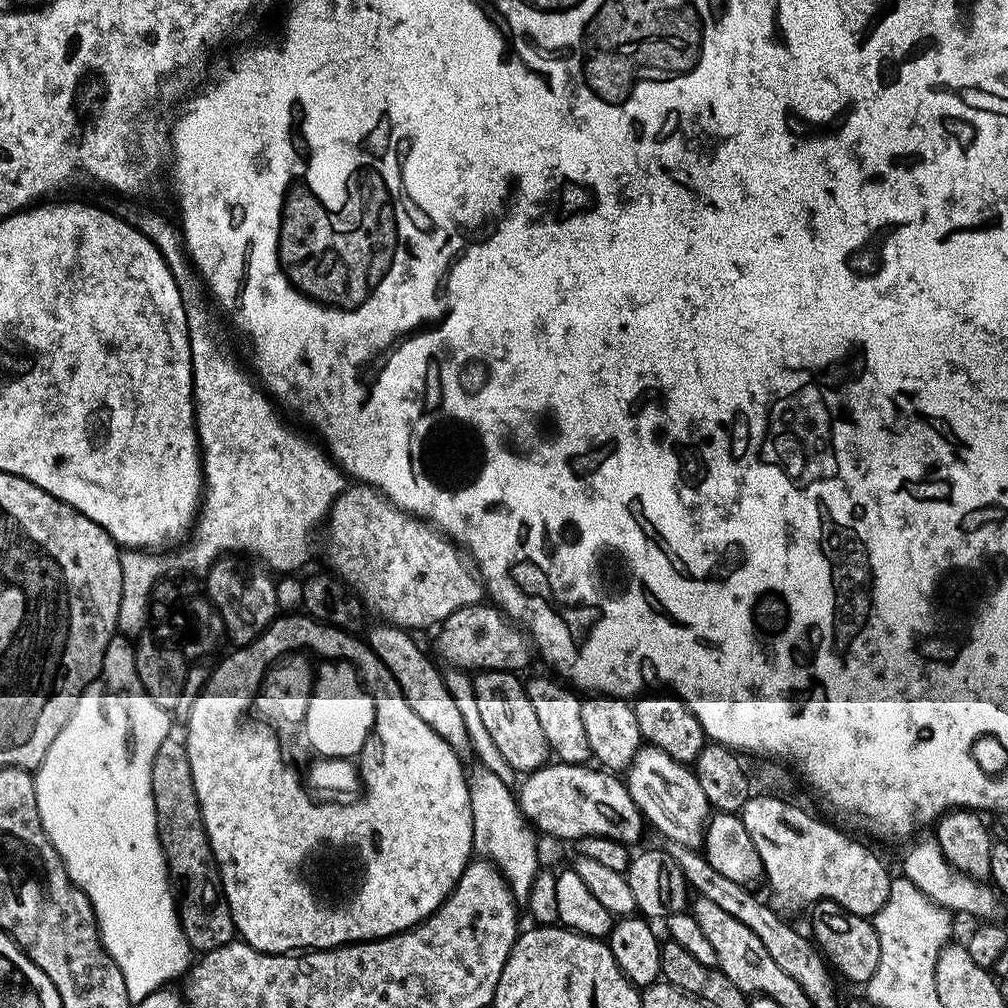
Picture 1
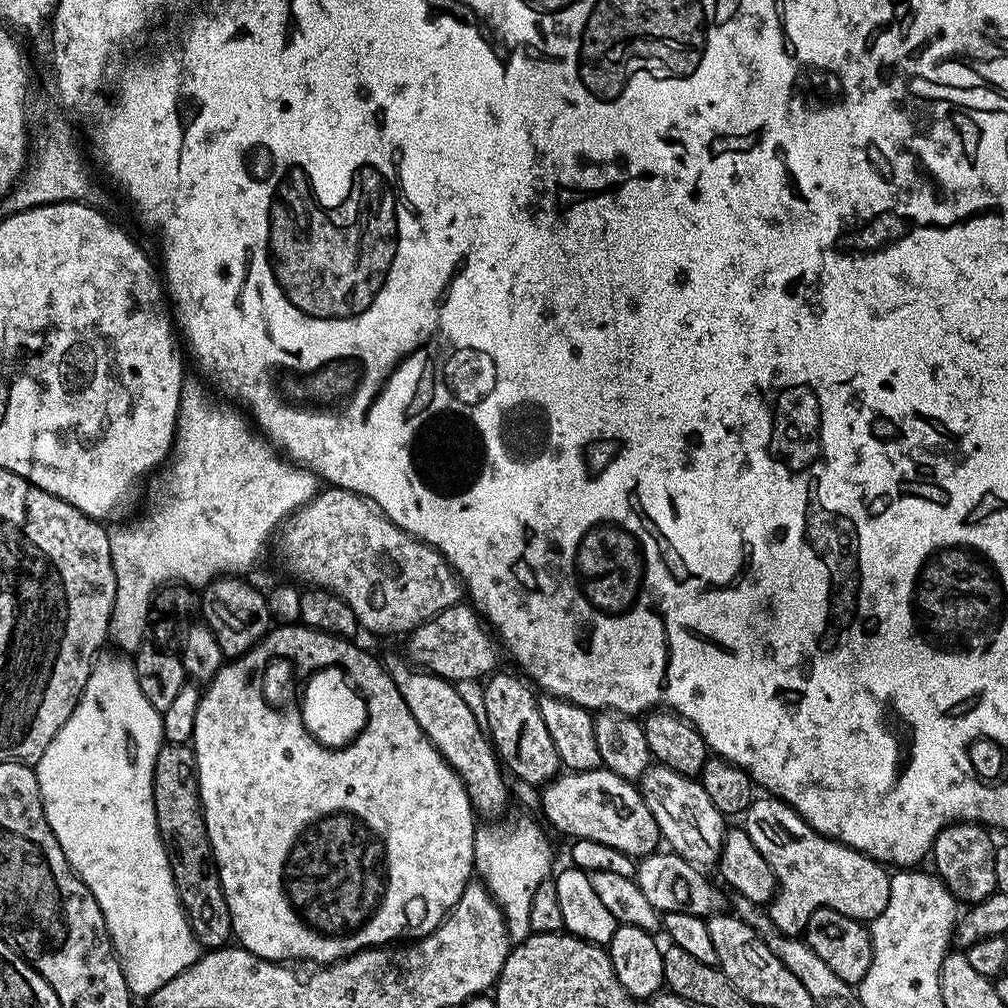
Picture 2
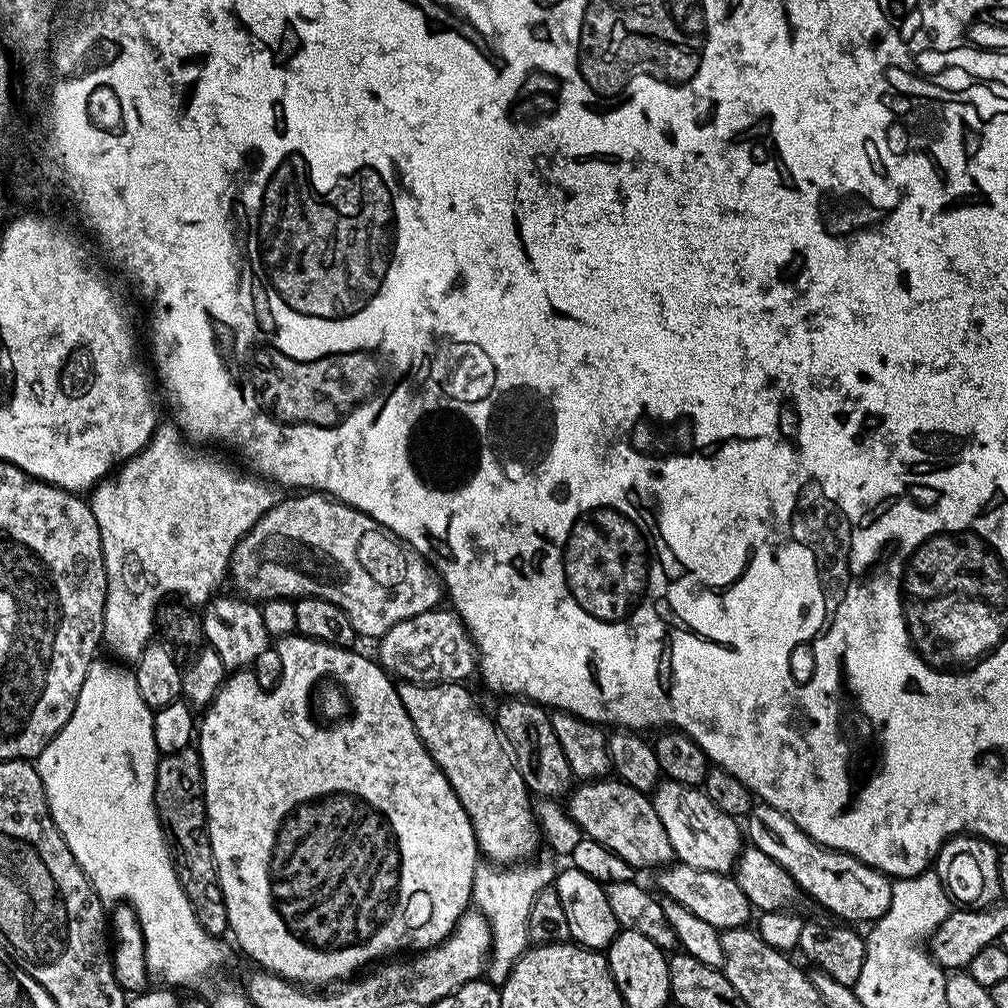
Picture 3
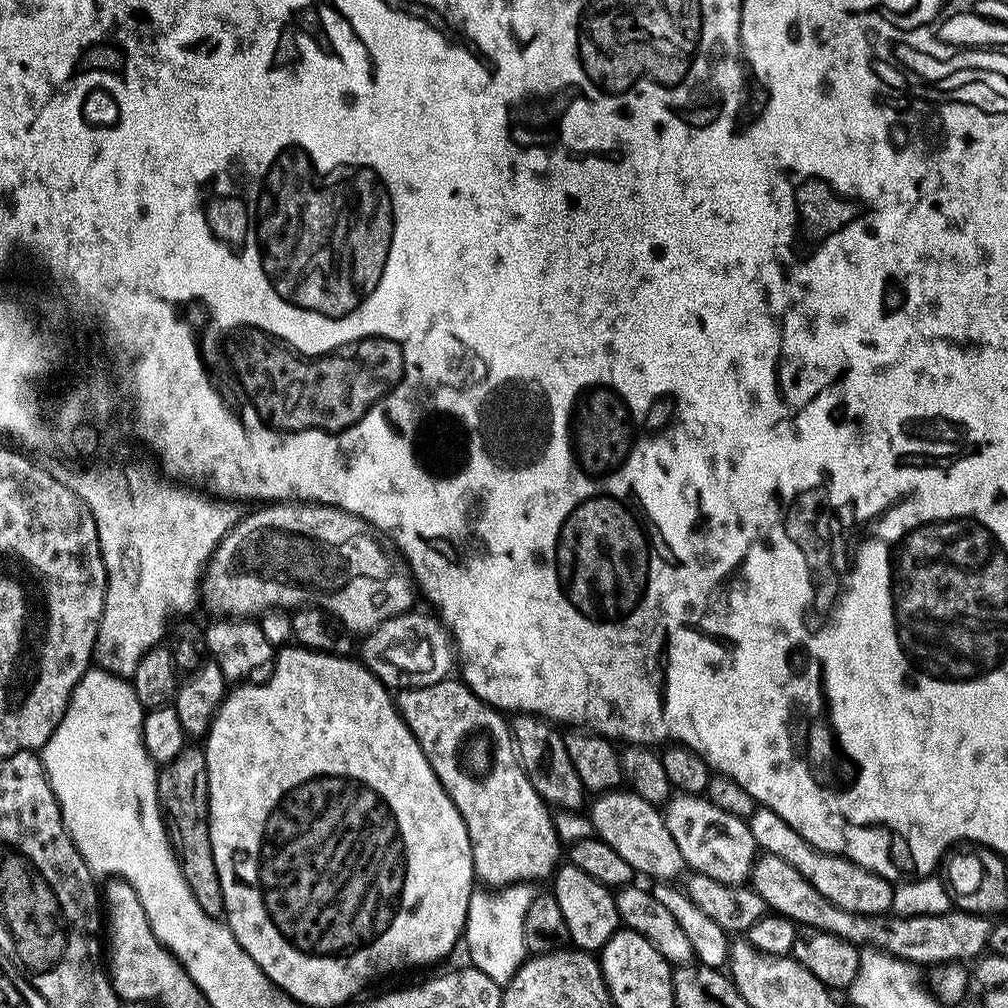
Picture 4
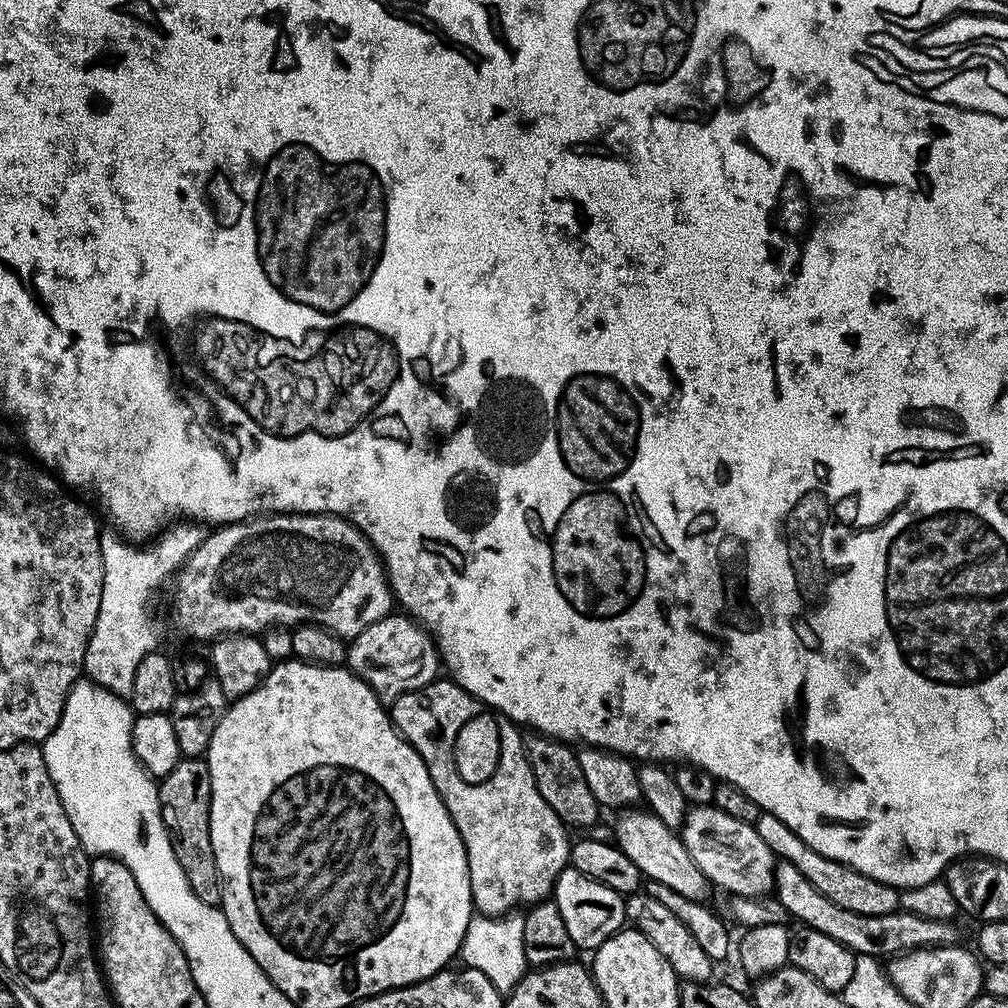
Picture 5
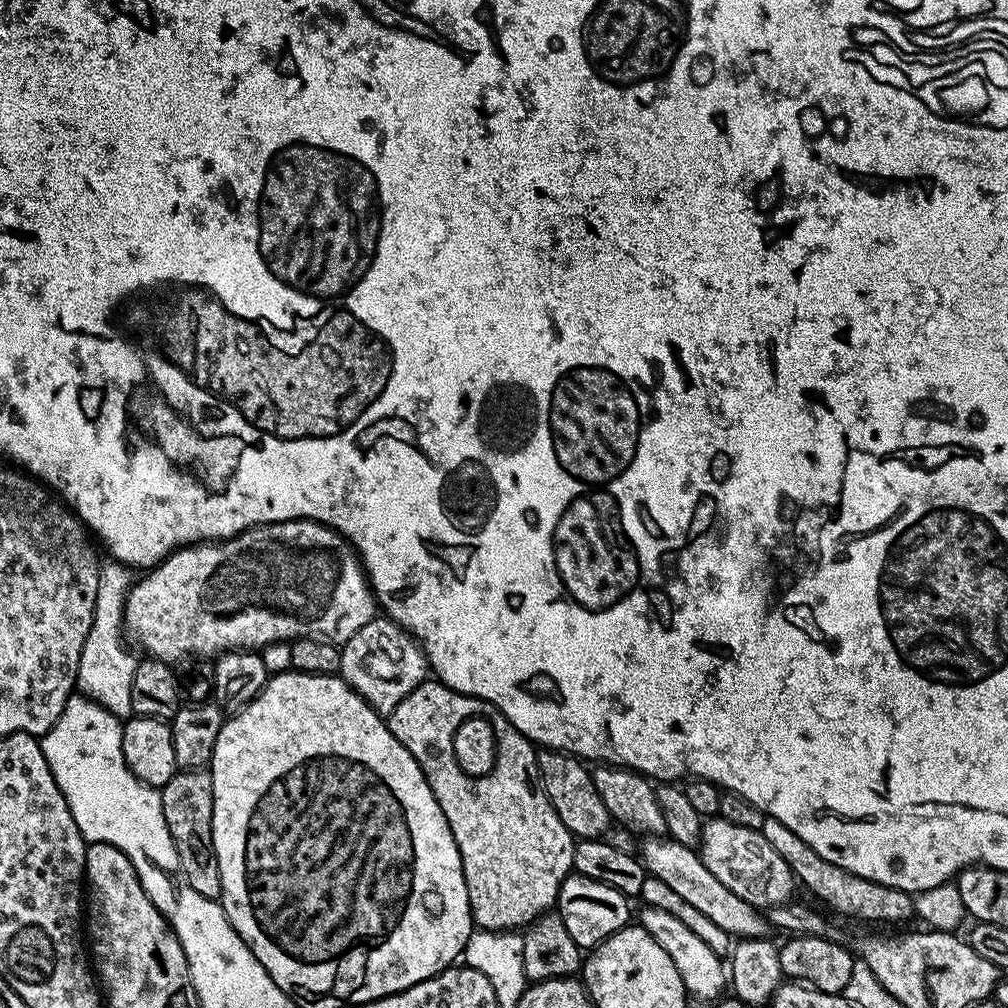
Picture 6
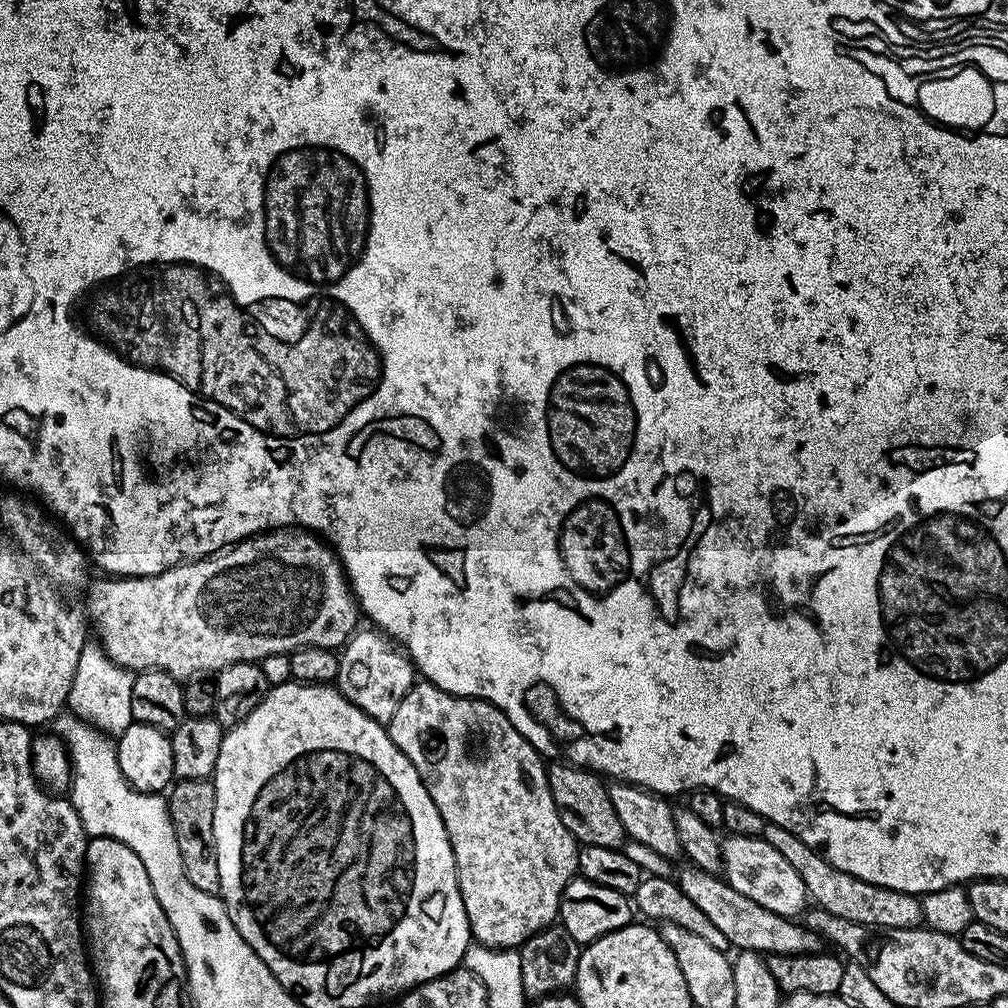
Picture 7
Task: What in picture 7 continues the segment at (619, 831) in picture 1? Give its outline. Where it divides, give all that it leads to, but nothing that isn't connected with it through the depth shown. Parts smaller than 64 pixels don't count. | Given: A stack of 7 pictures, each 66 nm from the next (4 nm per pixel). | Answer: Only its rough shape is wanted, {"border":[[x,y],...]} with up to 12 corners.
{"border":[[679,869],[682,894],[733,949],[825,951],[793,917],[738,894],[719,875]]}

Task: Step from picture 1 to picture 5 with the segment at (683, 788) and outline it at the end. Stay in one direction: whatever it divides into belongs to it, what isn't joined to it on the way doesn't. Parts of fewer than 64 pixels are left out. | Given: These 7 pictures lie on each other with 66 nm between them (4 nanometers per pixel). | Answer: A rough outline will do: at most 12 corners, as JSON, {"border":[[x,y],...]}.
{"border":[[715,806],[684,817],[682,839],[709,885],[767,896],[778,857],[755,824]]}

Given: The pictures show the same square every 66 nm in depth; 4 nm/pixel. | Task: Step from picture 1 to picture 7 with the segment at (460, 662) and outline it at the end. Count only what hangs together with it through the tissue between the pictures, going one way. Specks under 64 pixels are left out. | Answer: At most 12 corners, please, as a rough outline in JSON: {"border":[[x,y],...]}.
{"border":[[357,630],[334,687],[386,726],[413,686],[408,653]]}

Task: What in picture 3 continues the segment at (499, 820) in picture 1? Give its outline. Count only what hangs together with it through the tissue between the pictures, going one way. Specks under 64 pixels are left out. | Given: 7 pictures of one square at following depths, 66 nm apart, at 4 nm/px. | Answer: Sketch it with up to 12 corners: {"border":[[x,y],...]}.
{"border":[[558,864],[476,865],[475,911],[488,919],[486,969],[502,986],[528,951],[530,906]]}

